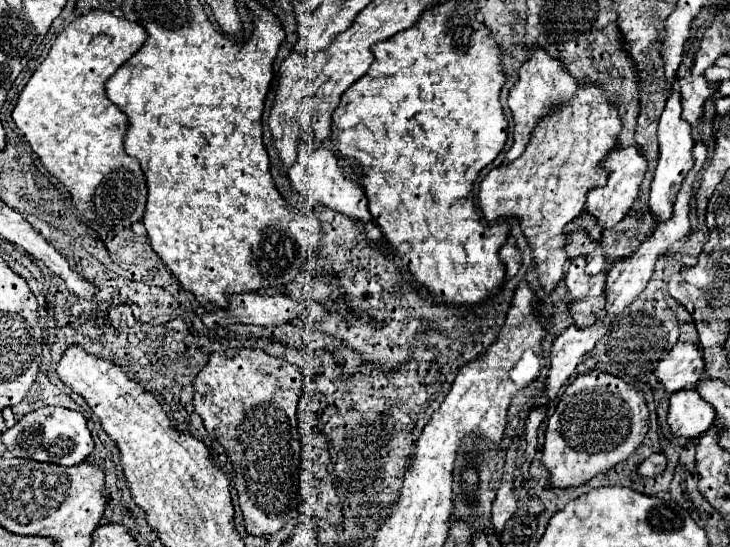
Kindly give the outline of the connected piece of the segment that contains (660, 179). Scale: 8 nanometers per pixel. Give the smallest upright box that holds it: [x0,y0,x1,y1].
[650,91,694,219]

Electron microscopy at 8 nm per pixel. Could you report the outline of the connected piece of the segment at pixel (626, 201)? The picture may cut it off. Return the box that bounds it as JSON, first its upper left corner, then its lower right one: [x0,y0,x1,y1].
[584,145,648,229]

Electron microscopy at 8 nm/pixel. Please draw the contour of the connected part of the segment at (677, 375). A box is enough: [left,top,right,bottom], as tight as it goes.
[656,341,704,393]

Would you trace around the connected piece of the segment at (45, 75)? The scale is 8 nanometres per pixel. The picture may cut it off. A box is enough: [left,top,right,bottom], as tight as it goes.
[12,9,148,227]

